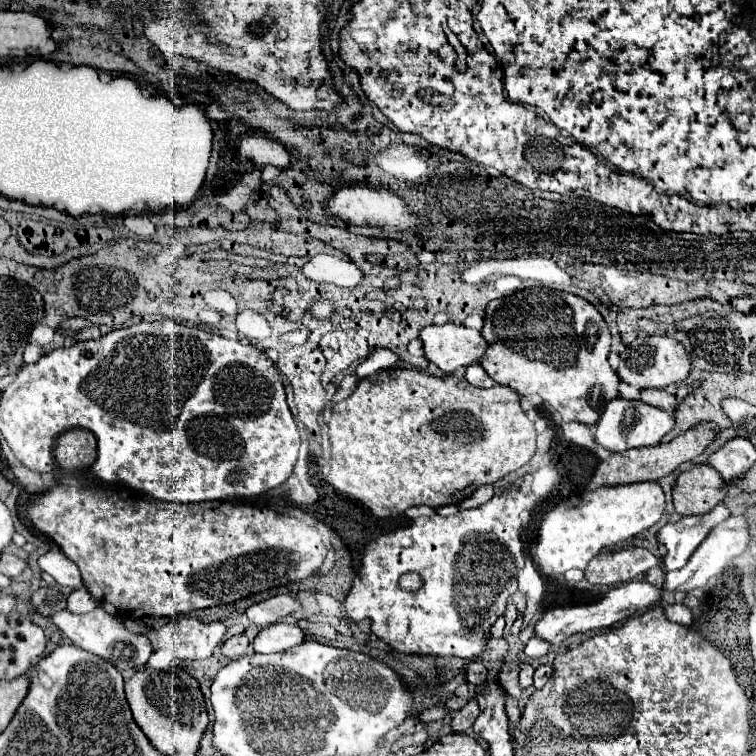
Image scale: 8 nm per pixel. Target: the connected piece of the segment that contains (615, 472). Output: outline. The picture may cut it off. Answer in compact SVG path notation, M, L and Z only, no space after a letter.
M700 424L680 436L676 436L674 440L670 440L668 444L658 444L658 446L650 446L650 448L632 448L620 454L612 454L610 458L606 458L596 474L592 476L592 480L586 484L586 490L596 490L596 486L618 486L618 484L632 484L632 482L644 482L644 480L660 480L664 476L668 476L670 472L674 472L678 466L690 462L694 456L702 454L704 448L714 440L716 430L712 428L712 424Z

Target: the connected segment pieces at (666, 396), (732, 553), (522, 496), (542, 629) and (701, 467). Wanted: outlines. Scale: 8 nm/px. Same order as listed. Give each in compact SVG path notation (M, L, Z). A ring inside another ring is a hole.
M654 388L642 390L640 400L646 402L646 404L652 404L652 406L658 406L662 410L668 410L668 412L672 412L674 406L678 406L678 402L680 402L672 392L668 392L668 390L654 390Z
M730 516L726 522L718 524L716 530L712 530L706 540L696 548L696 552L692 554L692 558L688 560L688 564L676 572L666 572L666 584L670 590L674 592L690 592L698 586L706 586L712 578L716 578L726 564L740 556L750 544L750 530L748 530L748 520L744 516Z
M526 476L522 486L518 490L510 490L510 492L502 492L502 494L494 494L486 504L478 506L478 508L472 508L472 510L458 510L454 516L420 516L416 520L410 522L410 526L406 528L398 528L390 534L384 534L380 536L378 540L370 542L366 548L364 548L364 554L362 554L362 568L358 570L354 582L352 582L352 588L344 600L344 612L346 616L352 620L352 622L362 622L364 618L368 618L372 622L372 634L376 634L380 640L388 642L394 650L398 652L404 652L404 654L422 654L422 656L460 656L460 658L478 658L484 650L486 650L486 644L488 644L488 638L490 638L490 628L492 624L504 614L506 610L506 600L508 596L516 590L516 582L518 582L518 572L522 570L524 566L524 548L522 548L522 542L520 542L520 528L526 520L526 516L532 512L532 508L536 506L536 496L532 492L532 476ZM404 572L416 572L420 574L422 578L422 586L420 590L414 590L414 592L406 592L400 588L398 584L398 578L404 574Z
M634 580L628 584L622 584L614 590L610 590L602 600L594 602L594 604L586 604L586 606L566 606L566 608L550 608L534 626L534 636L540 640L546 640L550 644L560 644L562 640L566 640L572 634L578 632L590 632L590 630L604 630L610 628L618 622L624 622L626 618L630 618L632 614L640 612L642 608L650 608L658 602L658 590L644 582L644 580Z
M696 464L682 472L672 490L674 508L682 516L710 512L728 494L728 484L708 464Z

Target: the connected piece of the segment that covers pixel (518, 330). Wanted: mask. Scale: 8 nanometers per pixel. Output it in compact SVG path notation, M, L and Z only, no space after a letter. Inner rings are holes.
M526 288L512 296L492 300L486 308L482 336L488 340L488 350L480 358L484 372L494 382L516 390L520 396L538 394L562 416L562 420L576 420L592 426L598 422L604 406L618 396L620 378L608 364L610 330L600 312L580 296L550 288Z

